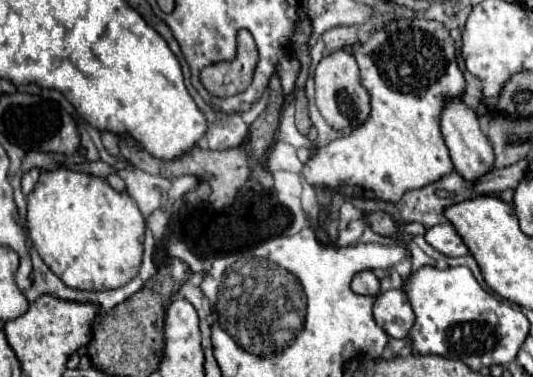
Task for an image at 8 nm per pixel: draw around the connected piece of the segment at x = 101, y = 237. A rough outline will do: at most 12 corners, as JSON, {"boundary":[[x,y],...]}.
{"boundary":[[40,170],[30,238],[66,286],[124,286],[146,220],[100,176]]}

